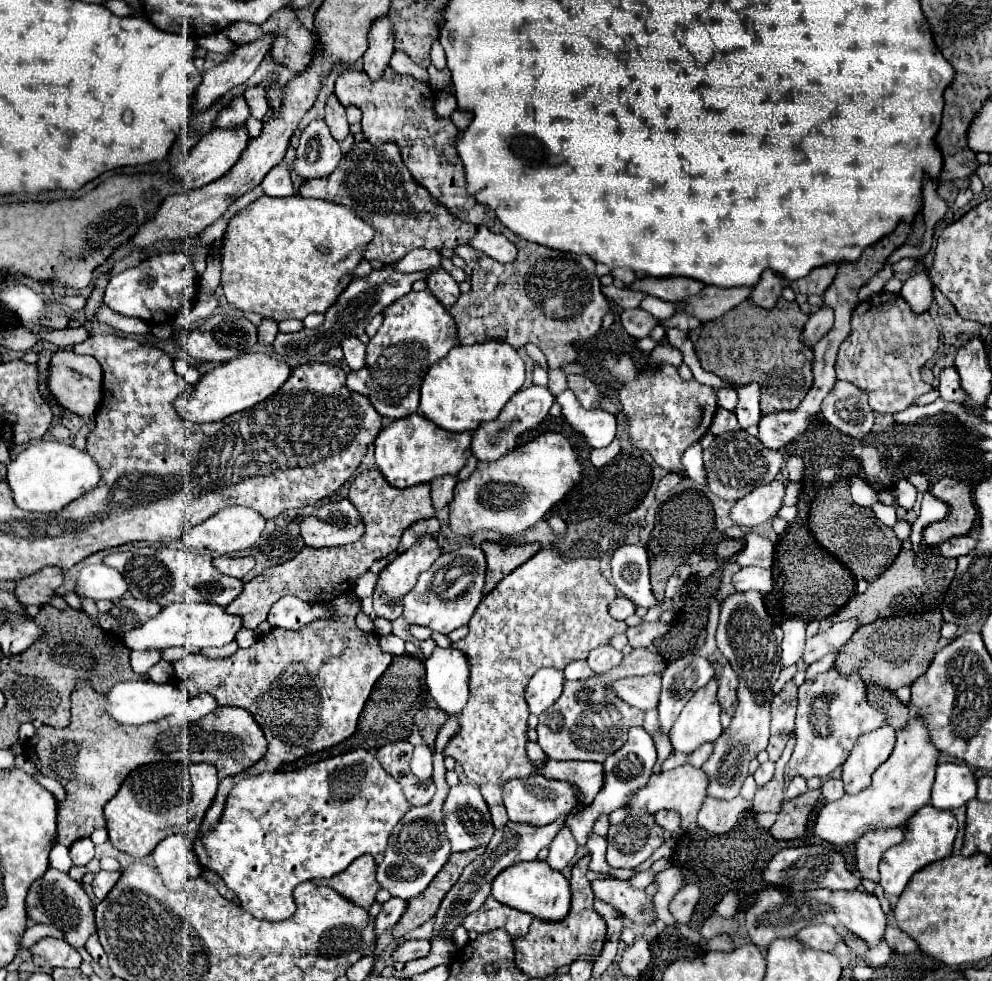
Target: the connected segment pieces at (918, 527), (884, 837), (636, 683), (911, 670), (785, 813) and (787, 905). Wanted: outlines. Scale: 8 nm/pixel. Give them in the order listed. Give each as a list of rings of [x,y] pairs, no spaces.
[[[923,492],[921,500],[921,512],[917,522],[911,526],[911,542],[919,544],[923,540],[923,530],[931,524],[941,520],[947,514],[947,504],[943,504],[939,498],[935,498],[929,492]]]
[[[905,826],[897,828],[875,828],[857,840],[857,868],[861,878],[879,882],[879,862],[887,848],[899,844],[905,836]]]
[[[649,674],[641,678],[623,678],[611,684],[615,694],[641,710],[653,710],[659,704],[659,694],[661,694],[661,676],[659,674]]]
[[[931,608],[931,612],[921,614],[899,614],[877,618],[867,626],[859,626],[859,630],[853,636],[855,654],[851,652],[839,654],[835,668],[839,668],[839,672],[843,674],[859,672],[867,686],[883,684],[893,692],[901,686],[911,686],[923,672],[927,672],[935,656],[941,624],[943,624],[941,608]]]
[[[807,790],[805,794],[787,800],[781,808],[781,812],[777,814],[775,824],[771,826],[771,834],[775,836],[775,840],[795,840],[795,838],[803,838],[805,834],[805,826],[809,820],[809,814],[819,798],[819,790]]]
[[[763,888],[745,912],[745,924],[749,938],[755,946],[765,950],[773,938],[795,936],[805,924],[827,924],[845,926],[849,932],[863,938],[869,946],[877,946],[883,938],[887,918],[875,894],[861,890],[807,890],[807,892],[785,892],[781,888]]]

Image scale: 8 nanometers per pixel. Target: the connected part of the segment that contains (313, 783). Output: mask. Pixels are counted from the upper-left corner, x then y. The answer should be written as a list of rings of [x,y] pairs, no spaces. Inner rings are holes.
[[[359,748],[299,770],[261,772],[237,782],[227,796],[217,826],[209,832],[197,832],[187,838],[191,840],[199,864],[217,872],[227,888],[239,896],[241,906],[249,914],[277,922],[295,914],[293,890],[297,884],[315,878],[331,878],[363,854],[375,856],[385,852],[393,826],[409,808],[411,806],[399,782],[383,770],[373,752]]]

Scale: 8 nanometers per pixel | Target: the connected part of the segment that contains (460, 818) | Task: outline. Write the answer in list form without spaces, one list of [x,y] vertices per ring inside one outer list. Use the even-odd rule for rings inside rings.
[[[459,784],[459,786],[451,788],[449,796],[445,800],[443,812],[445,812],[445,828],[447,828],[447,836],[451,840],[451,850],[453,852],[465,852],[465,850],[489,844],[489,840],[495,832],[495,826],[493,826],[493,820],[491,820],[489,806],[483,800],[477,786]]]

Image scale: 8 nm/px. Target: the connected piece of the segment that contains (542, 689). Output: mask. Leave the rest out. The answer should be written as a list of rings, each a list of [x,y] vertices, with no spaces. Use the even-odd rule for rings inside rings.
[[[541,668],[539,672],[535,672],[525,690],[529,710],[533,714],[541,714],[543,710],[547,710],[561,696],[563,682],[565,682],[563,670]]]

